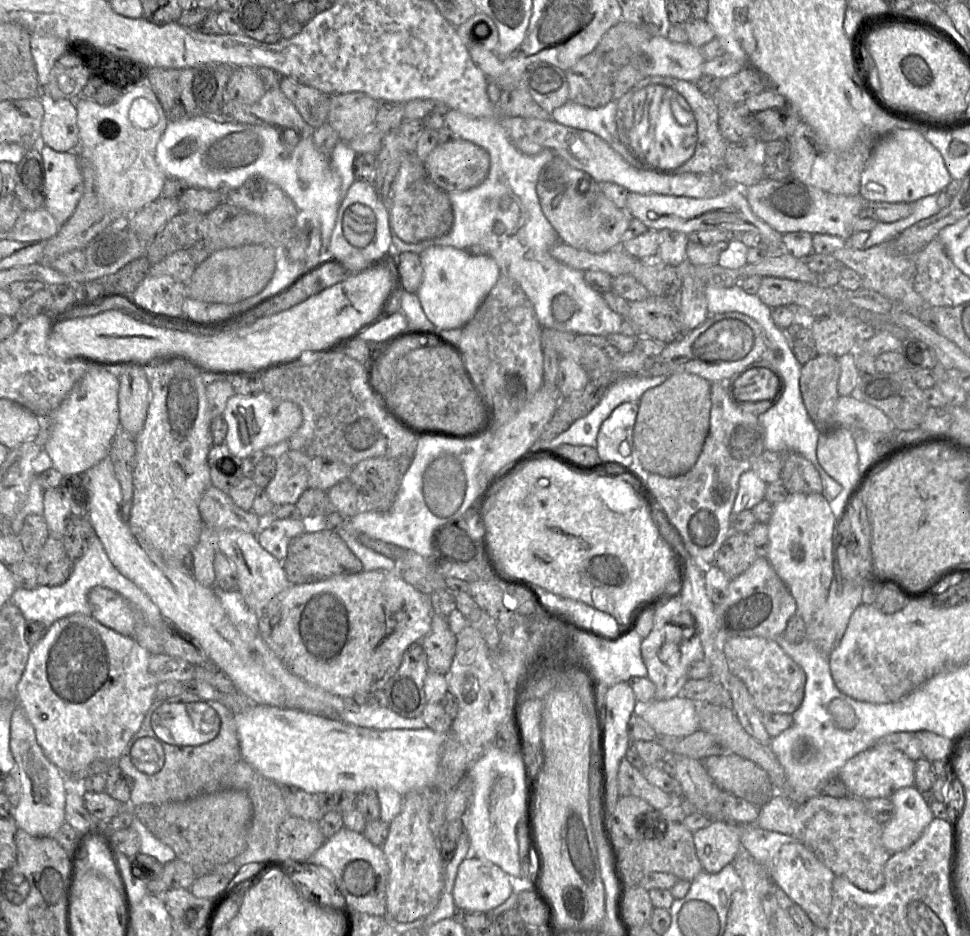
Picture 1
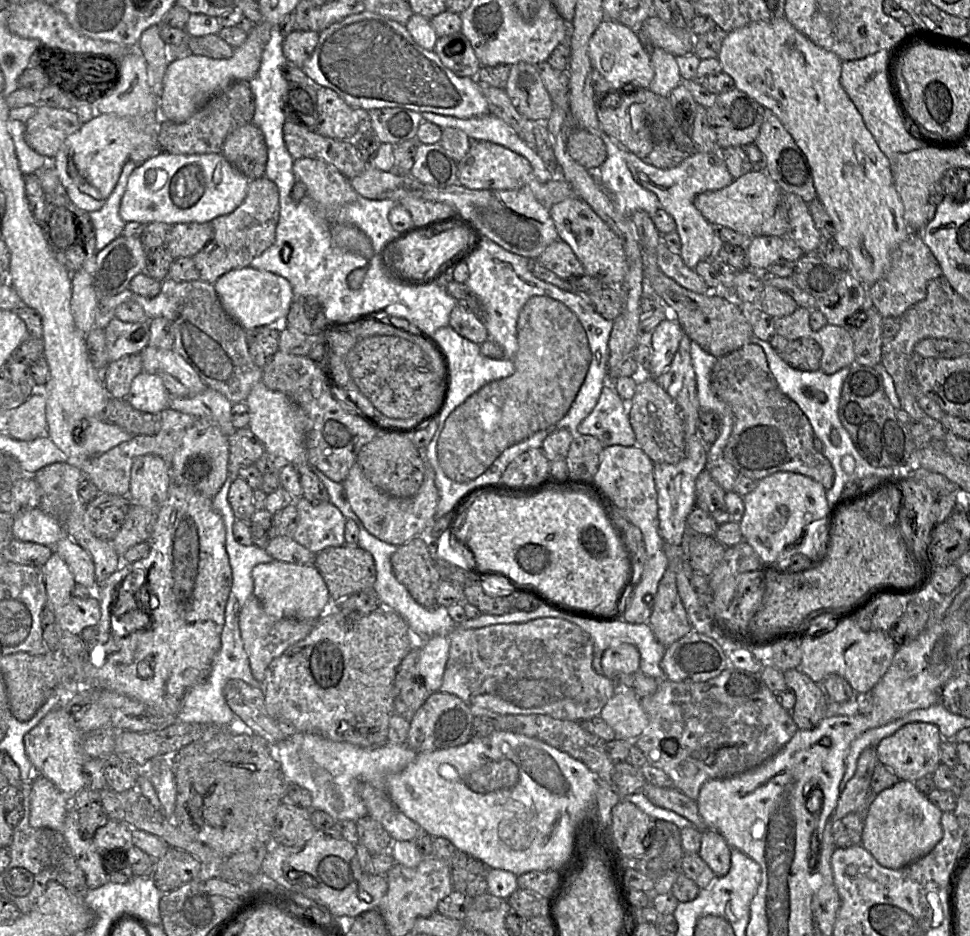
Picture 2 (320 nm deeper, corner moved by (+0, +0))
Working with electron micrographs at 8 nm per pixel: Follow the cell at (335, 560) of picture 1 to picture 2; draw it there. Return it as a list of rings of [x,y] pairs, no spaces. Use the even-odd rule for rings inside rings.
[[[358,545],[326,548],[315,554],[313,565],[326,583],[330,603],[374,589],[377,575],[374,558]]]

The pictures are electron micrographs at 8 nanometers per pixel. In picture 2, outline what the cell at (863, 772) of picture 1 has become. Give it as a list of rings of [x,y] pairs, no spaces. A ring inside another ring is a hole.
[[[911,722],[878,743],[876,746],[877,759],[900,780],[915,782],[922,777],[932,776],[941,763],[940,744],[942,740],[939,728],[936,725],[925,722]]]

